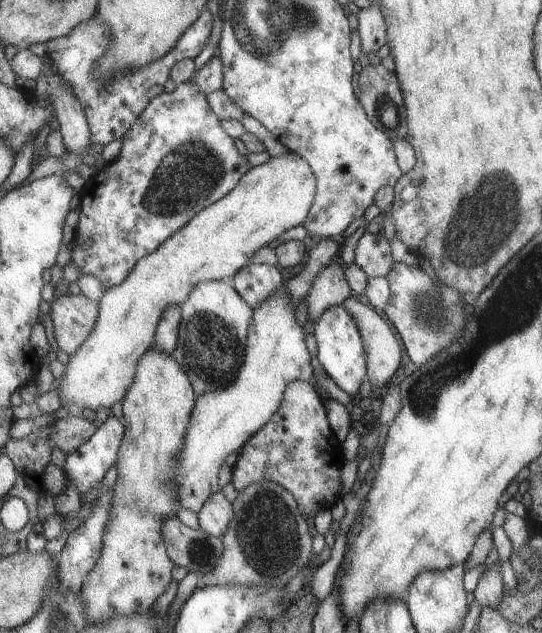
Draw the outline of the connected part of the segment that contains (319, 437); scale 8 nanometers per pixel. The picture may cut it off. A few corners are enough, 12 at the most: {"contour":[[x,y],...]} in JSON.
{"contour":[[290,382],[282,406],[232,468],[314,514],[342,464],[318,392]]}

